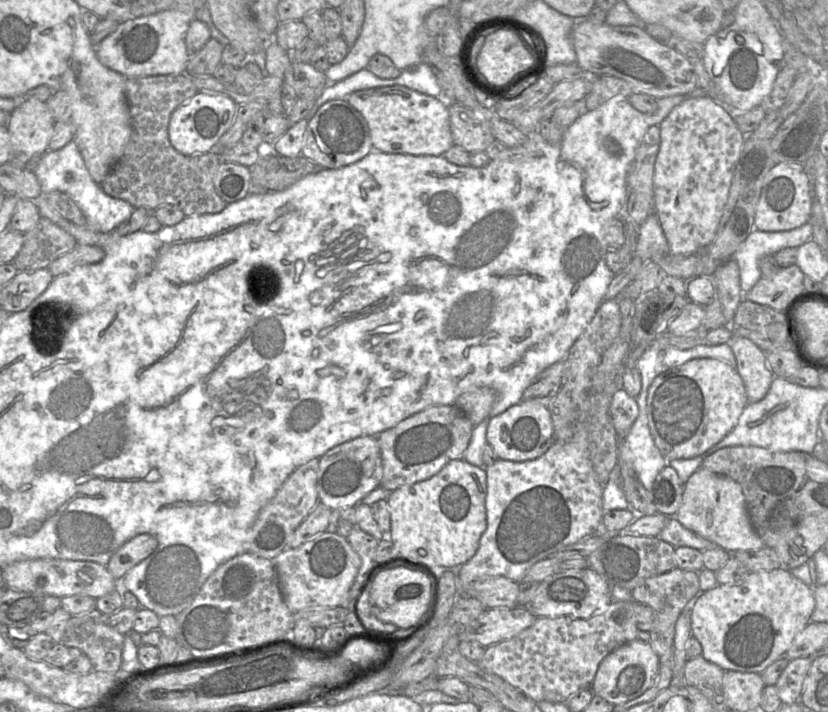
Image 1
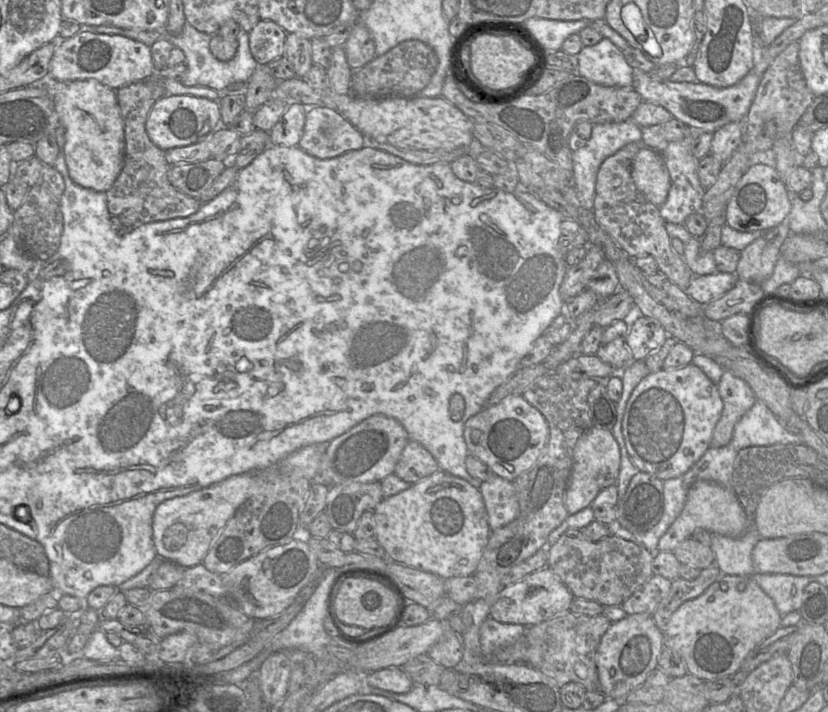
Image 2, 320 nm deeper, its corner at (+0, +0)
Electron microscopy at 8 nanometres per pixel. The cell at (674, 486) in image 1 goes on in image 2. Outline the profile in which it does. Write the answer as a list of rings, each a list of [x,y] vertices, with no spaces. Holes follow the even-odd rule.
[[[639,471],[615,506],[616,521],[633,534],[648,531],[660,521],[663,504],[663,481]]]

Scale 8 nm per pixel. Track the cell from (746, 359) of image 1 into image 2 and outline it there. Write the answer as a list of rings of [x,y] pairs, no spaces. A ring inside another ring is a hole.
[[[724,370],[718,390],[723,401],[723,411],[712,435],[710,447],[714,448],[730,443],[736,424],[757,401],[748,383],[728,370]]]

